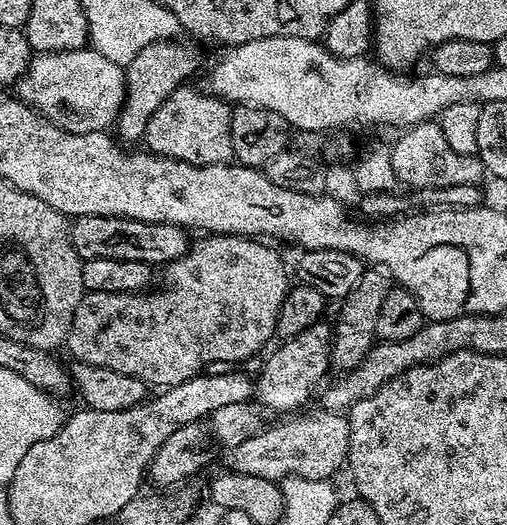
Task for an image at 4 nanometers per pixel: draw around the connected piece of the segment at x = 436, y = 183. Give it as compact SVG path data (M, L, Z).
M435 120L421 121L399 134L396 146L391 146L394 174L401 186L413 185L416 191L421 189L441 189L442 187L458 187L459 185L480 185L485 180L484 164L475 155L458 155L446 143L446 135L442 135L442 127Z

